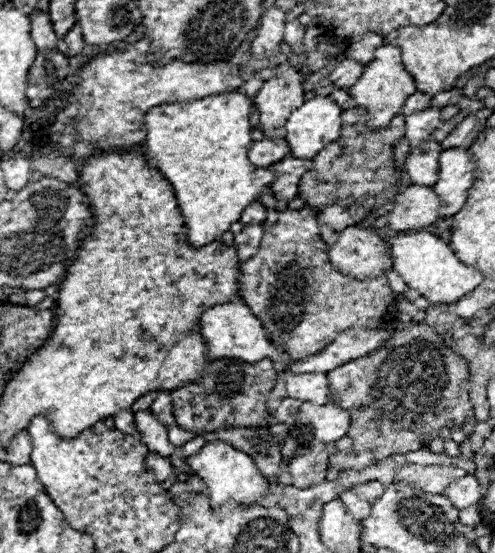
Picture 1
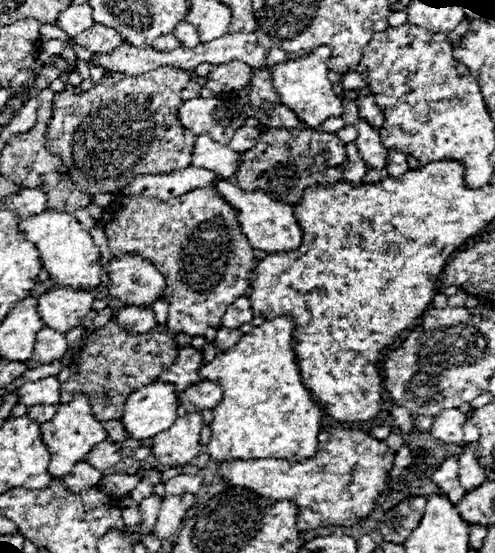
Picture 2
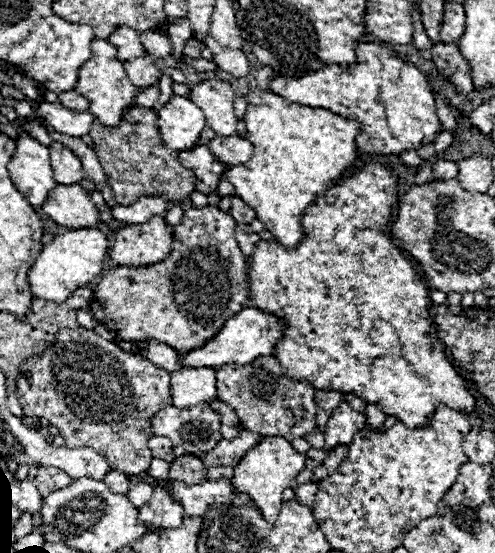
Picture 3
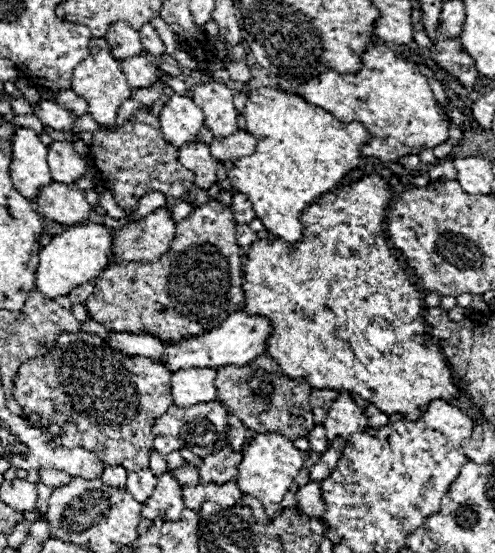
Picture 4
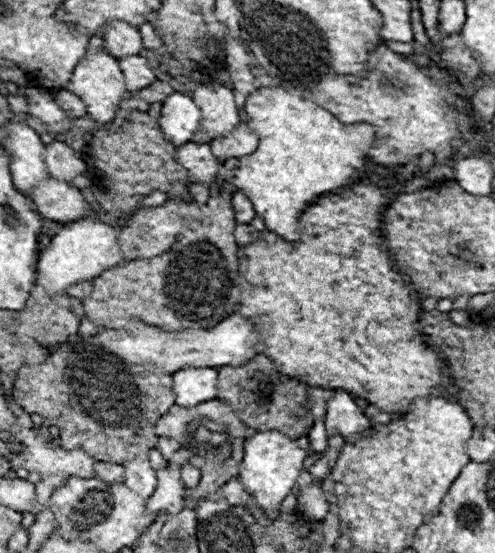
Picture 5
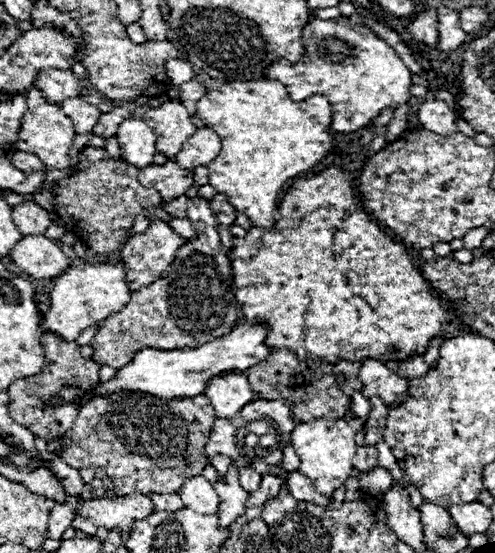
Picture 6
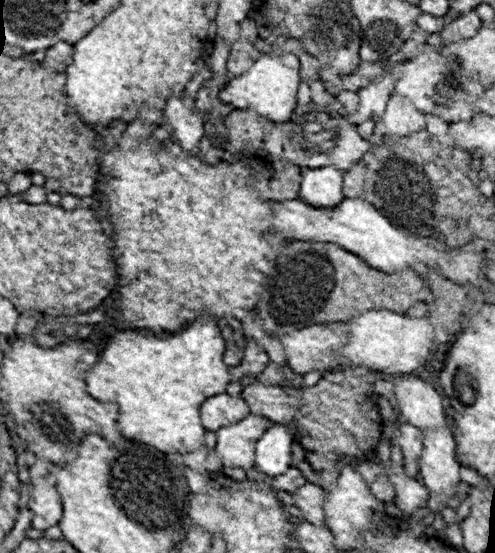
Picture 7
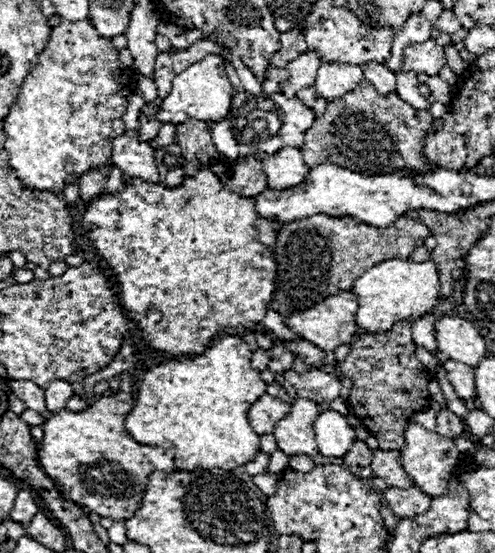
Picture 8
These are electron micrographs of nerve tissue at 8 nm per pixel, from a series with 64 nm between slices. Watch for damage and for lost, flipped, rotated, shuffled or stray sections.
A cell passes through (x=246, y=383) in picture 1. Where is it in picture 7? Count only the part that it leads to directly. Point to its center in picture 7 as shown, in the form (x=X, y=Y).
(x=273, y=179)

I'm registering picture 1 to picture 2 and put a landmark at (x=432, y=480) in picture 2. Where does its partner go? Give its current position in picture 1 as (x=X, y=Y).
(x=23, y=116)

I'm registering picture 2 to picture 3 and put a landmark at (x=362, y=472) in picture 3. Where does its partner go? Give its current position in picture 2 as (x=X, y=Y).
(x=399, y=109)

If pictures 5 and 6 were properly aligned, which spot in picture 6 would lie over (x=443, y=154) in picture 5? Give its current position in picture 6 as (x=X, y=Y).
(x=400, y=103)

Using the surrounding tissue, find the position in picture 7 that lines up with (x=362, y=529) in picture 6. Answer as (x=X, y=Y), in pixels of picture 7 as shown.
(x=278, y=1)

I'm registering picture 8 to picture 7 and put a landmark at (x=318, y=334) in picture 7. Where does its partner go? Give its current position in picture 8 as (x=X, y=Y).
(x=334, y=306)

